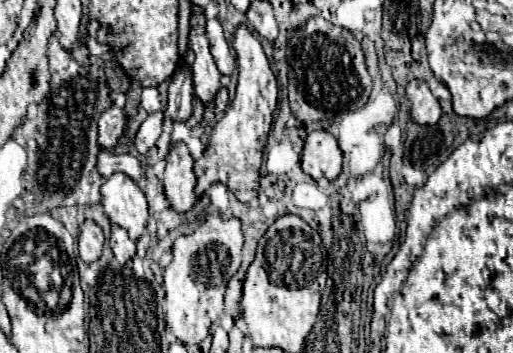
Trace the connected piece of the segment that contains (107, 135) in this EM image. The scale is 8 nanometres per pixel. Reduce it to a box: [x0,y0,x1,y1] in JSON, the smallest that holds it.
[99,107,127,147]

